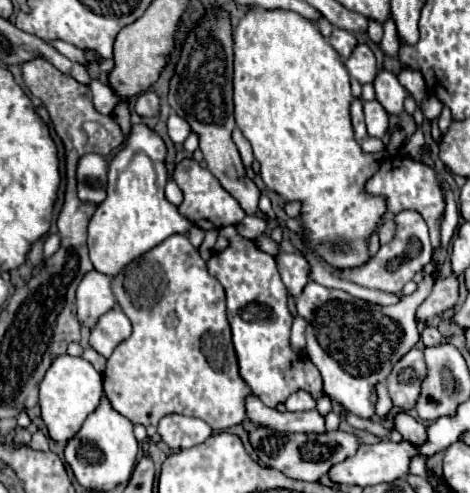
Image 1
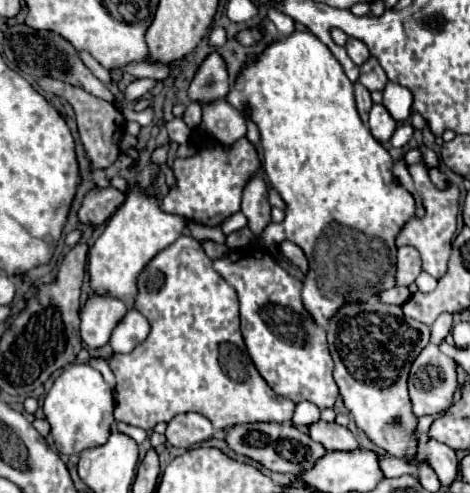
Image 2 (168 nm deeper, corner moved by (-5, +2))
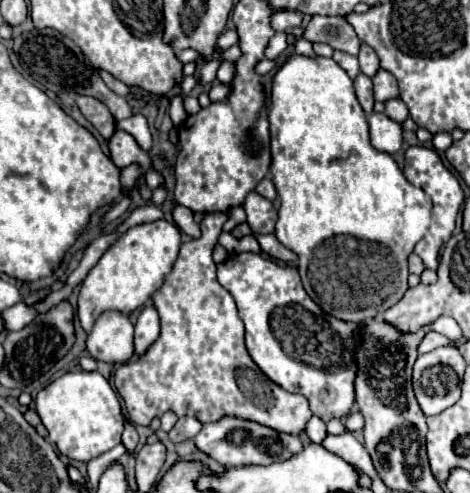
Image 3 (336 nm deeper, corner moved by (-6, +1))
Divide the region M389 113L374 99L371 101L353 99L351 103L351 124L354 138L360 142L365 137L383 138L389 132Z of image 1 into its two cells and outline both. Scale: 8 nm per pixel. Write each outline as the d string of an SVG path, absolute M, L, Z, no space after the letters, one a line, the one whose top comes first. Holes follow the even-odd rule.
M353 99L351 103L351 124L356 141L360 142L369 136L365 125L365 115L363 114L363 100Z
M374 99L363 100L363 114L369 137L383 138L389 132L389 113Z

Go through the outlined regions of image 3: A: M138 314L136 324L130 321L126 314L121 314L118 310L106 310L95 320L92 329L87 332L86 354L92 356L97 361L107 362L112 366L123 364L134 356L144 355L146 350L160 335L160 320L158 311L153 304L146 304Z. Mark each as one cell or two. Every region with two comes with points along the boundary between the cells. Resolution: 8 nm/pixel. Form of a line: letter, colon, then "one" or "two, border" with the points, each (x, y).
A: two, border (133, 324), (133, 352), (135, 355)

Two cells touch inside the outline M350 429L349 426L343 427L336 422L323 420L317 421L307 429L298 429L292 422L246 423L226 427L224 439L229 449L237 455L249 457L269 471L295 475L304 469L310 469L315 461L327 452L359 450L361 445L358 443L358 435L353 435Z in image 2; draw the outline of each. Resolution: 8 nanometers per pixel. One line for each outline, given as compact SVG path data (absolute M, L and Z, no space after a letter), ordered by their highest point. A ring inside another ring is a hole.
M323 420L317 421L317 423L310 425L307 428L308 434L311 436L311 440L323 445L323 448L327 452L332 451L354 451L359 450L361 445L358 443L357 433L353 435L349 431L351 427L341 426L336 422L325 422Z
M292 422L246 423L226 427L225 443L237 455L249 457L260 463L265 469L279 473L295 475L310 469L317 459L323 457L327 450L323 445L311 440L307 429L298 429Z

